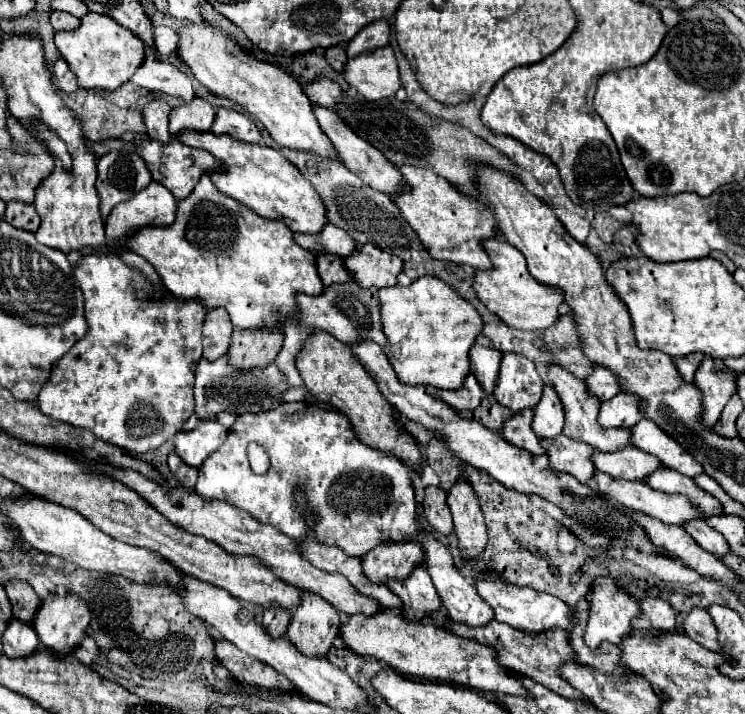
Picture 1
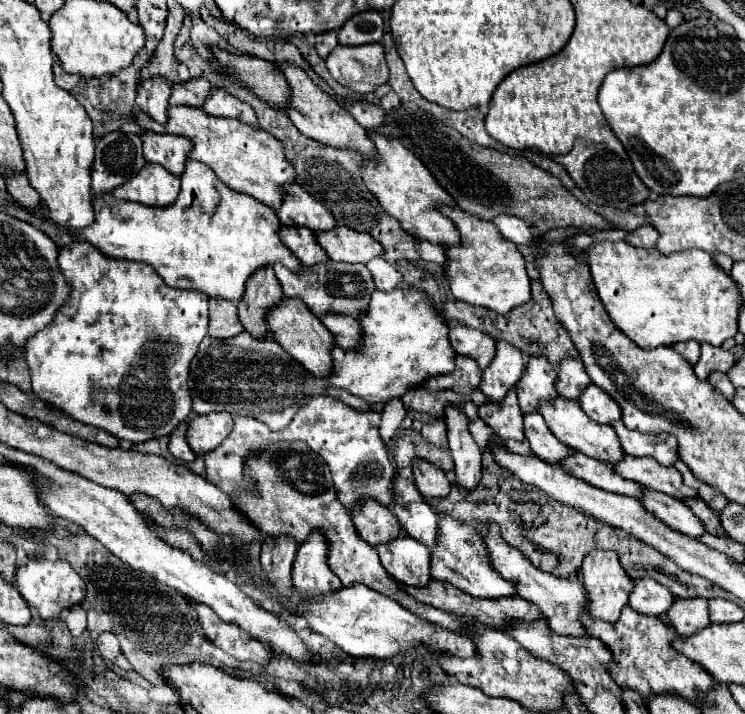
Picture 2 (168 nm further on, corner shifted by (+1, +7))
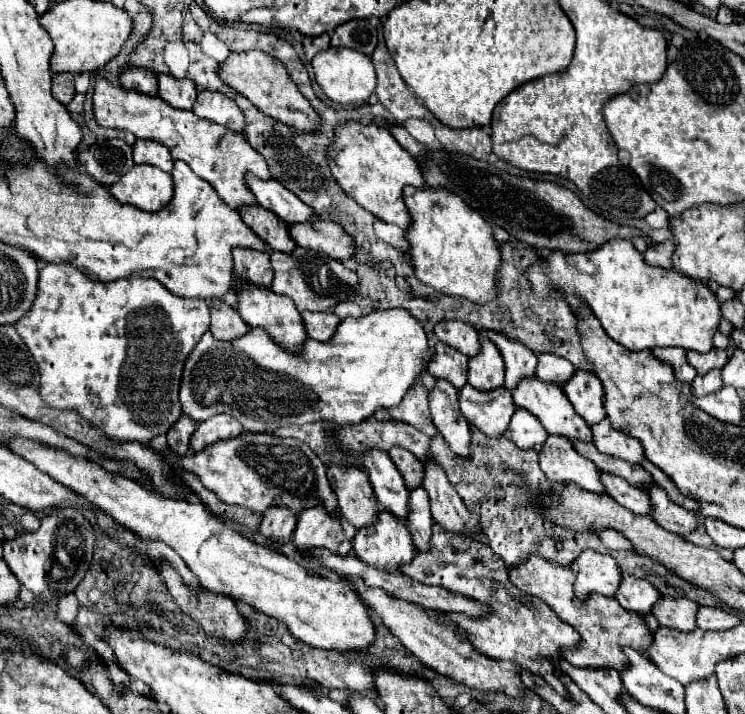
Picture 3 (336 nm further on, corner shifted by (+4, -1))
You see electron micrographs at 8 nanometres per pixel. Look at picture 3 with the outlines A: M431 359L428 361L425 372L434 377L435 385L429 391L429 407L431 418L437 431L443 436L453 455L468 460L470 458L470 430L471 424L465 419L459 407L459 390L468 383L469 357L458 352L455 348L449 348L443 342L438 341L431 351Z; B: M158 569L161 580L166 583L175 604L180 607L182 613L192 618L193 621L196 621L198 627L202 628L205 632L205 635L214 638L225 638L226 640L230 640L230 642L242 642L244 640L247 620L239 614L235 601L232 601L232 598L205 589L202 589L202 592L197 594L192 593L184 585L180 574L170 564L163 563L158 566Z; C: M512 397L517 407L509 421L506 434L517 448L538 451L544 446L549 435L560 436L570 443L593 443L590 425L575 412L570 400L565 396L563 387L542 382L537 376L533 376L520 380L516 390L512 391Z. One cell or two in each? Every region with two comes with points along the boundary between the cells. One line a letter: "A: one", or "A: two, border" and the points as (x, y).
A: two, border (436, 379), (446, 379), (458, 391)
B: one
C: two, border (517, 407), (523, 407), (529, 411), (549, 434)

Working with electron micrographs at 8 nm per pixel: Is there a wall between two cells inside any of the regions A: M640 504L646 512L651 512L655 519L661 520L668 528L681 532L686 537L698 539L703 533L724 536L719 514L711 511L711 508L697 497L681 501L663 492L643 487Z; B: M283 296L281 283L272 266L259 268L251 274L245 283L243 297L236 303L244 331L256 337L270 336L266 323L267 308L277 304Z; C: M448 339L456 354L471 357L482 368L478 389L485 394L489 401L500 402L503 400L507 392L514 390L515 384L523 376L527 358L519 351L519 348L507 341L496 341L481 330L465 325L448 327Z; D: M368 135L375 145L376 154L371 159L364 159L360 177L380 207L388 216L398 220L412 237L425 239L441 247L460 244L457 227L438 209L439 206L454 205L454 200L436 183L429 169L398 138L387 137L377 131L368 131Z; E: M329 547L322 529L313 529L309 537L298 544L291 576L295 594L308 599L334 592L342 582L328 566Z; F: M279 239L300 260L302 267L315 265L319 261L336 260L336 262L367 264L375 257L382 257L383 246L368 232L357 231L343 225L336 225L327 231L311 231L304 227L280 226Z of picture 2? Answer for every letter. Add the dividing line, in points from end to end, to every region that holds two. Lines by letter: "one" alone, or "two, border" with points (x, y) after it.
A: two, border (683, 501), (702, 523), (705, 532)
B: one
C: two, border (496, 341), (495, 350), (490, 362), (482, 369)
D: one
E: one
F: two, border (314, 231), (313, 235), (316, 243), (328, 257)

